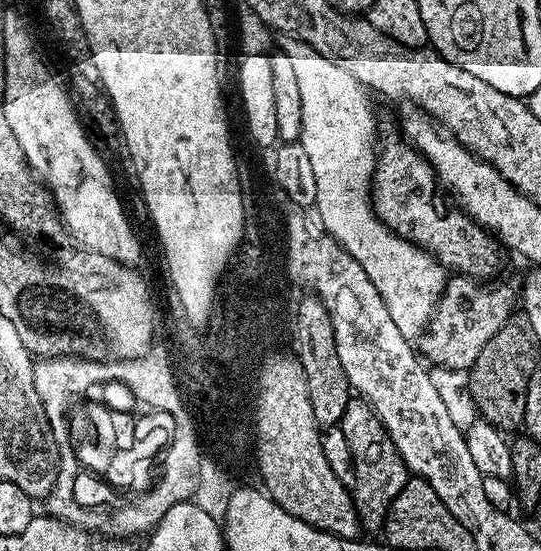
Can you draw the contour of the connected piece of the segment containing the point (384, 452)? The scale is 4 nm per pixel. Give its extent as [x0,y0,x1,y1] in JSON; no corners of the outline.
[339,397,410,532]

